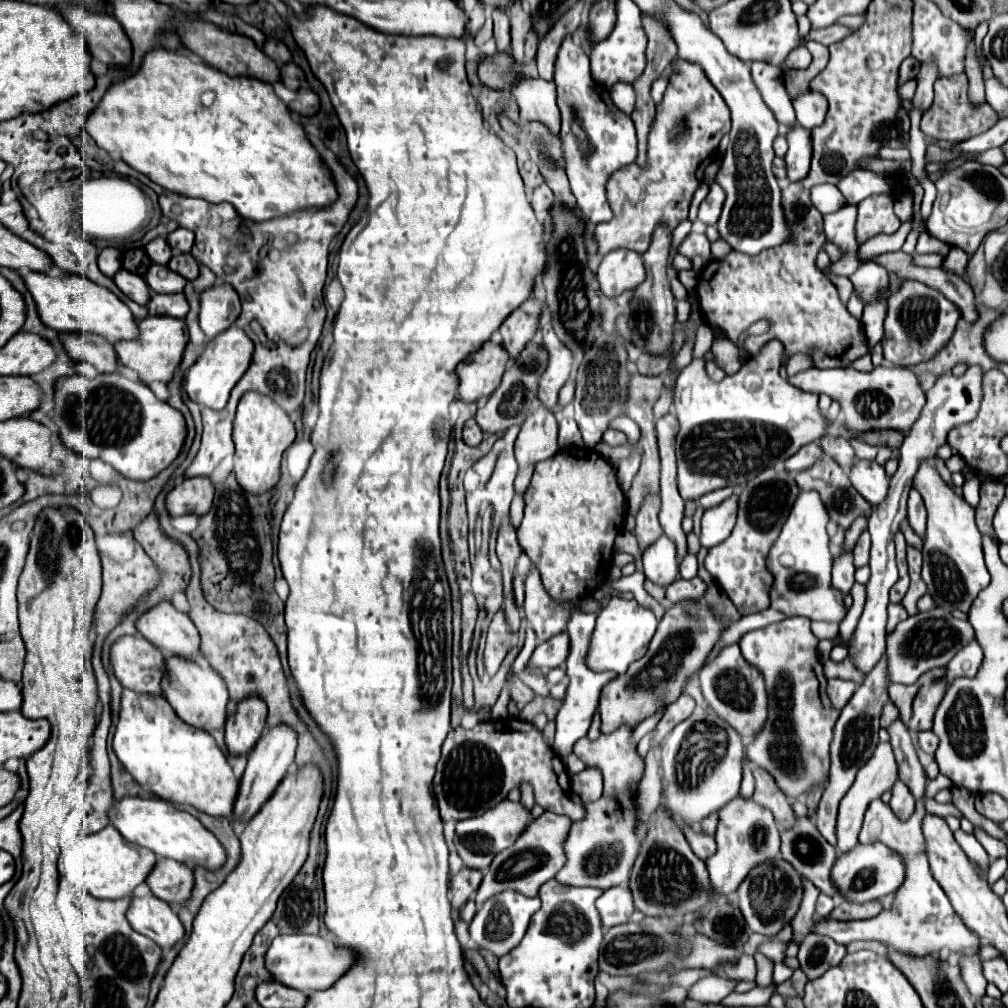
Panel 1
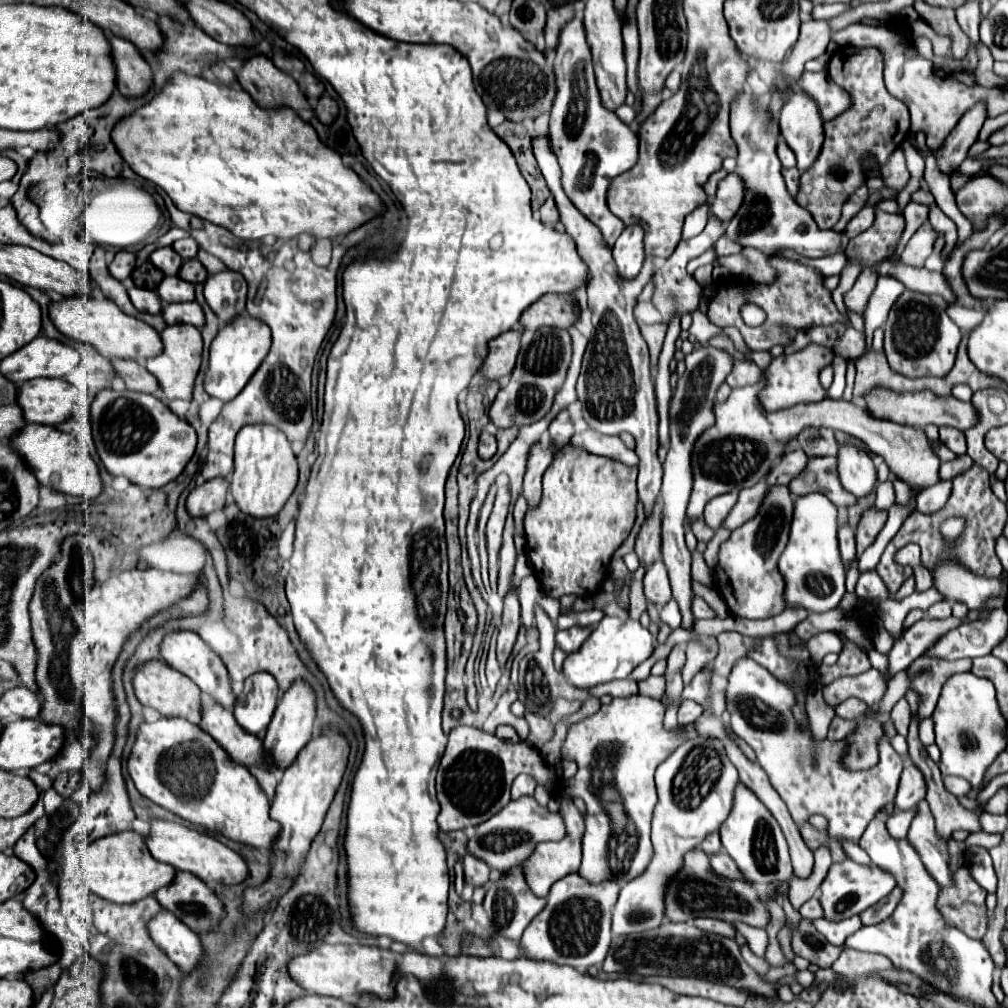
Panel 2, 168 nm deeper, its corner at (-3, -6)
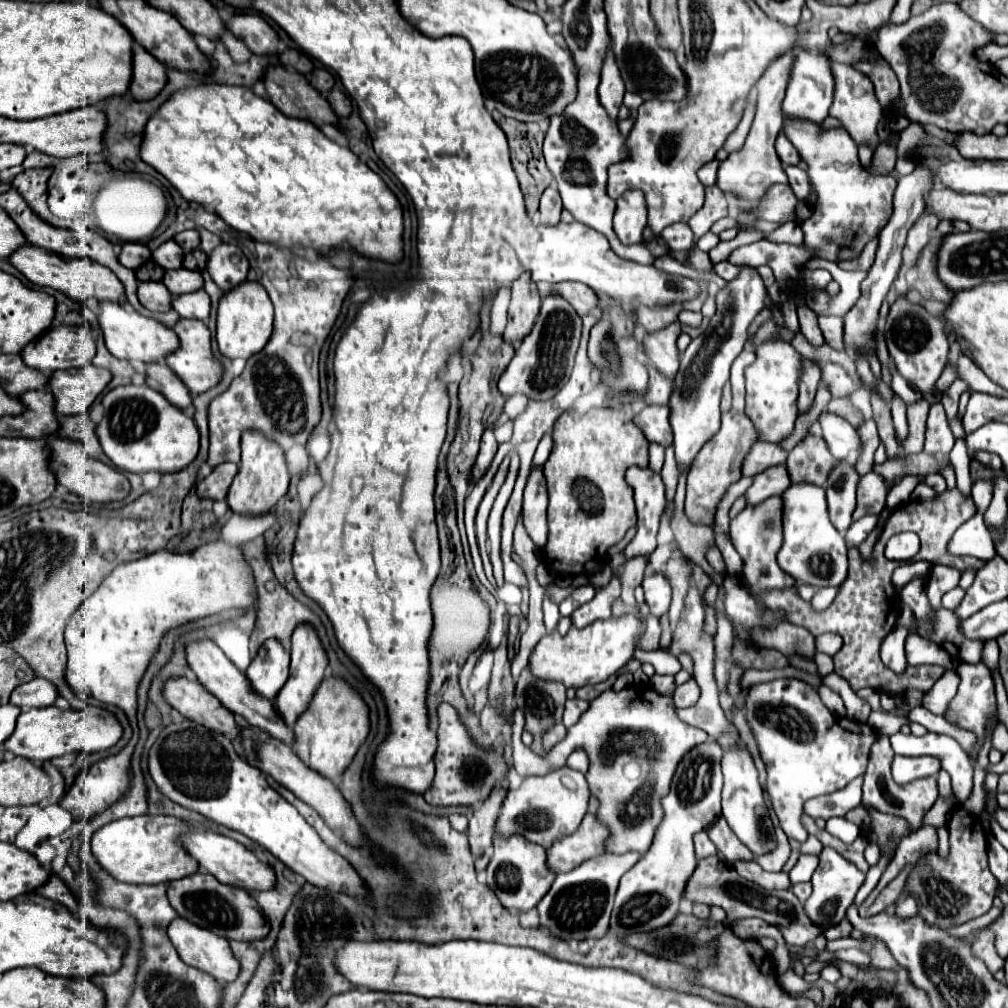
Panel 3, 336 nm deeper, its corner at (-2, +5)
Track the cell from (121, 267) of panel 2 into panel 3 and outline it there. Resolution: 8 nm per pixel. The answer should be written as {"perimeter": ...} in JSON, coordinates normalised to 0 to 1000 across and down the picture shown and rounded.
{"perimeter":[[[121,242],[121,248],[117,252],[117,260],[131,268],[135,268],[147,256],[149,256],[149,248],[145,242]]]}

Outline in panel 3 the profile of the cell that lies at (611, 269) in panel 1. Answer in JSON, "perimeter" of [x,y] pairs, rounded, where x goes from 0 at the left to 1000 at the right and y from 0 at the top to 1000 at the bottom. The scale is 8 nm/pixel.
{"perimeter":[[[625,188],[611,198],[611,212],[609,212],[609,230],[613,232],[617,242],[637,242],[637,230],[641,226],[641,198],[637,190]]]}

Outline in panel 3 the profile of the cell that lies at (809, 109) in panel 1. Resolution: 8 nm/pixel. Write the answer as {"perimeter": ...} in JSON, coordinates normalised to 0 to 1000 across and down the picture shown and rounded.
{"perimeter":[[[825,62],[825,73],[827,73],[827,101],[823,107],[823,115],[835,119],[835,125],[841,129],[841,133],[845,135],[845,139],[851,145],[863,145],[869,149],[869,145],[873,143],[871,137],[871,123],[875,119],[875,107],[867,95],[867,85],[861,77],[857,77],[855,71],[847,69],[841,63]]]}

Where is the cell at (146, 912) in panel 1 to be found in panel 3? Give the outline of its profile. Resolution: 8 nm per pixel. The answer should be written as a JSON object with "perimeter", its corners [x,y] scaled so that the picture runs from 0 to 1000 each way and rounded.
{"perimeter":[[[175,909],[169,917],[167,917],[167,931],[169,935],[173,937],[177,948],[187,956],[187,958],[192,958],[204,966],[208,966],[210,970],[214,970],[218,976],[224,976],[224,974],[230,974],[234,968],[236,968],[236,952],[230,948],[228,944],[228,938],[226,938],[226,933],[204,923],[204,921],[196,921],[194,917],[188,917],[188,913],[185,911],[179,911]]]}

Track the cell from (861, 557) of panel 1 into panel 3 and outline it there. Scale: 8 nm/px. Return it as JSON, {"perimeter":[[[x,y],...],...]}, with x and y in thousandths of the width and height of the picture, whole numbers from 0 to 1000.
{"perimeter":[[[861,468],[851,480],[851,502],[847,506],[847,516],[875,508],[879,502],[879,494],[881,494],[881,478],[869,468]]]}

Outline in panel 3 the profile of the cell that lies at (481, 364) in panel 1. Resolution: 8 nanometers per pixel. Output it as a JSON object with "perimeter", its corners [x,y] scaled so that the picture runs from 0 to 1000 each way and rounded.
{"perimeter":[[[518,272],[508,282],[508,298],[504,306],[504,323],[500,327],[502,339],[516,339],[528,325],[536,306],[536,292],[532,282],[526,282],[526,274]]]}

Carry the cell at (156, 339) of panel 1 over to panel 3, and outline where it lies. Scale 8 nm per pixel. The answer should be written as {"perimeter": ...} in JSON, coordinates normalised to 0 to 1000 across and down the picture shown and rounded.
{"perimeter":[[[179,315],[173,323],[173,329],[179,335],[179,345],[175,349],[171,349],[169,353],[165,353],[165,361],[171,365],[171,369],[175,369],[179,373],[179,377],[183,379],[183,383],[188,387],[188,391],[200,391],[204,389],[208,383],[212,383],[218,377],[220,365],[218,359],[212,355],[210,351],[210,343],[208,343],[208,327],[204,325],[204,321],[200,317],[185,317]]]}

